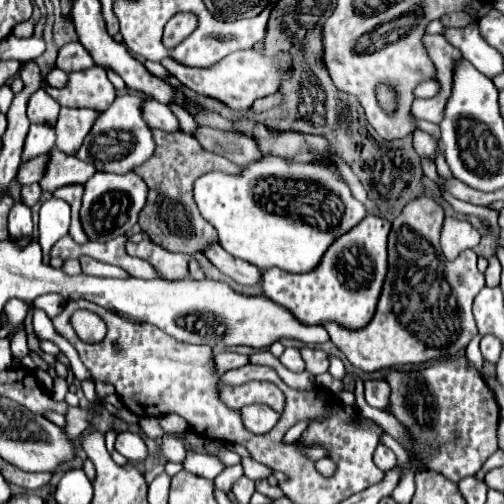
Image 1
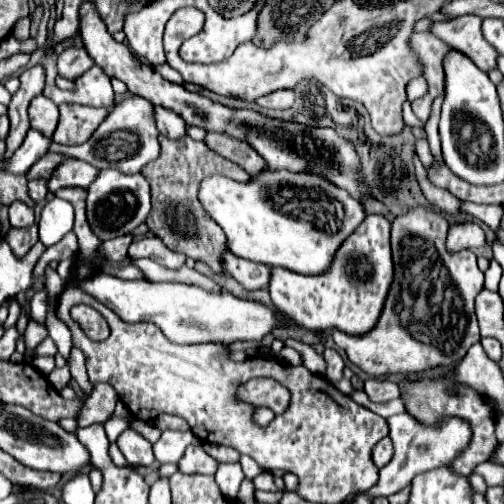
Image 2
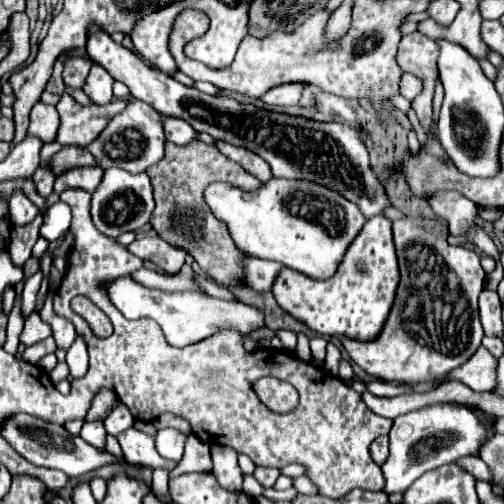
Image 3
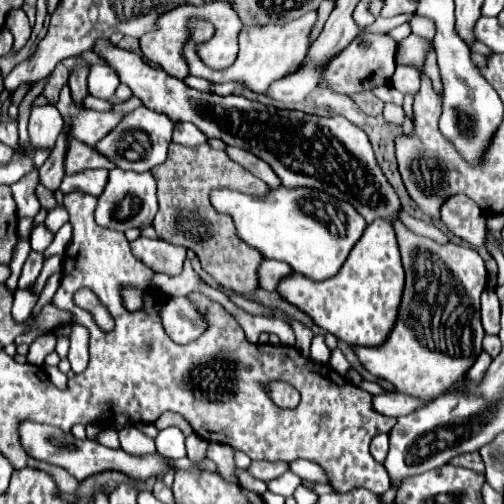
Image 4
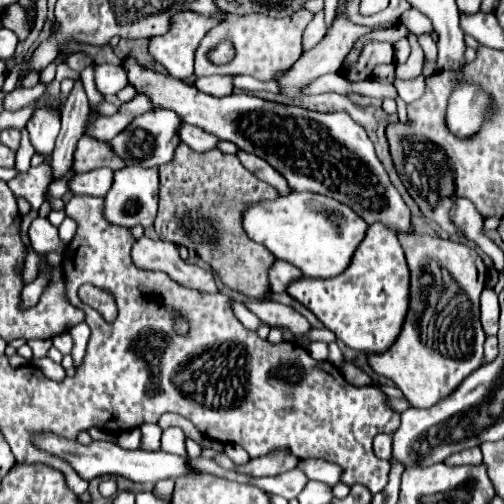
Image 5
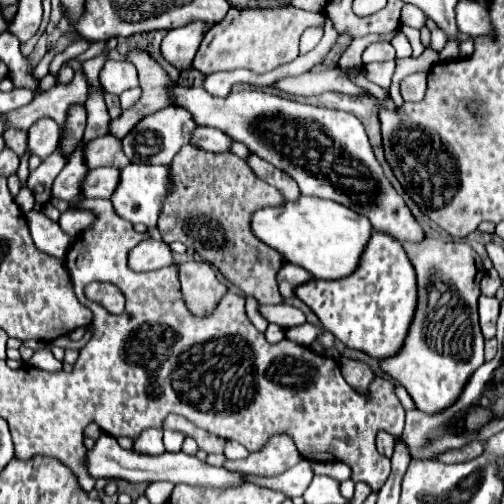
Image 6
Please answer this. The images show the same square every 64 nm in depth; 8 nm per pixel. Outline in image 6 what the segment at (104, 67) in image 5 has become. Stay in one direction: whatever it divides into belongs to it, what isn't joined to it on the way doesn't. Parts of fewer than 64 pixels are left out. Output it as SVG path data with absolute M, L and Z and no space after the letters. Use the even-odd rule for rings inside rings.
M108 60L100 70L100 84L108 94L122 94L128 88L138 86L138 74L132 62Z

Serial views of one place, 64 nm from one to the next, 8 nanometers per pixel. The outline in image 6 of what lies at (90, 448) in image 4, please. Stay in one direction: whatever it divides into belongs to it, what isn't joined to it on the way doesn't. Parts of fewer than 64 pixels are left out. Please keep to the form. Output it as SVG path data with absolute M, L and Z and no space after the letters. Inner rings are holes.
M102 434L94 448L86 452L86 470L92 478L122 478L128 482L156 482L156 480L166 480L166 482L174 482L174 484L194 484L194 486L210 486L210 488L228 488L228 486L238 486L244 484L242 474L240 472L230 472L226 468L216 468L210 466L202 460L198 460L196 456L188 456L184 452L164 452L160 456L150 456L150 454L138 454L136 450L124 450L118 446L114 436Z

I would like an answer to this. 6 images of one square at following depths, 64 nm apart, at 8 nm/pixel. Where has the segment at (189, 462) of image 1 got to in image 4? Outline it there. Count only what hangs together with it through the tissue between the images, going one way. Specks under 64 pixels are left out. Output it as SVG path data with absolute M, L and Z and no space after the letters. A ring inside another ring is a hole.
M190 434L186 438L186 452L188 452L186 456L190 456L190 460L192 460L194 466L198 466L200 462L206 460L206 448L208 448L208 442L204 442L200 436Z

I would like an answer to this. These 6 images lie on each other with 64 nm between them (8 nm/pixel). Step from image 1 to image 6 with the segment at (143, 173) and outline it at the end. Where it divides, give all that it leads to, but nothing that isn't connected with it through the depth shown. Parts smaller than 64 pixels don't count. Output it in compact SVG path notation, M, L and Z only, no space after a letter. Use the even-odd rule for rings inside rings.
M186 144L172 168L172 192L168 192L158 218L158 230L164 242L182 242L196 250L202 260L216 266L222 276L238 286L246 296L256 298L260 304L278 304L282 296L276 284L276 272L280 270L282 256L260 242L250 230L252 212L284 204L284 196L260 180L250 166L232 152L204 152Z

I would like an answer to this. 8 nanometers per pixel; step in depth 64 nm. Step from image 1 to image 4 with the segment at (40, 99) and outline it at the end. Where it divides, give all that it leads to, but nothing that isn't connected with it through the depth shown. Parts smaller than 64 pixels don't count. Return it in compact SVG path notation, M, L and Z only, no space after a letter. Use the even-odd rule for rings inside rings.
M52 104L34 106L28 122L30 142L36 148L52 148L52 144L56 144L56 136L62 132L62 126L62 116Z

